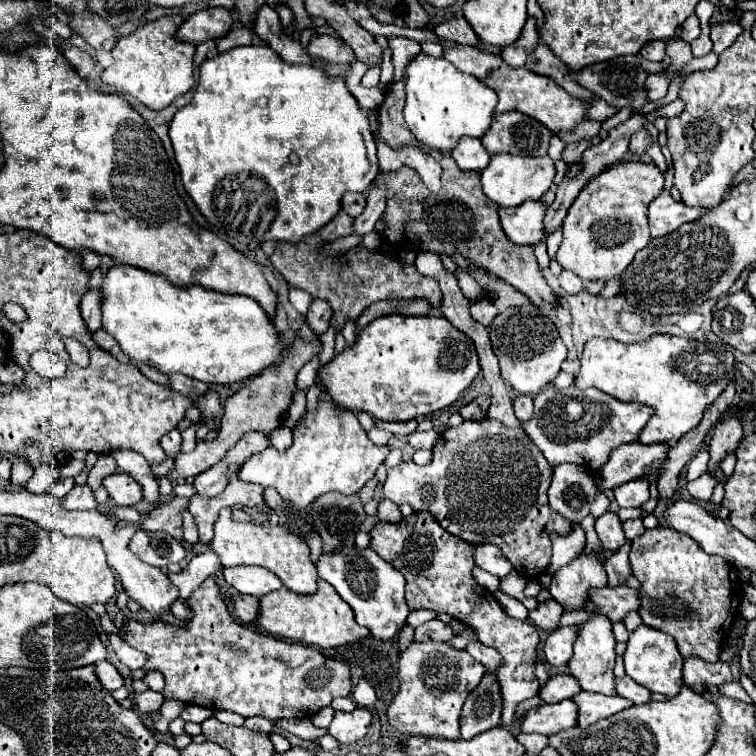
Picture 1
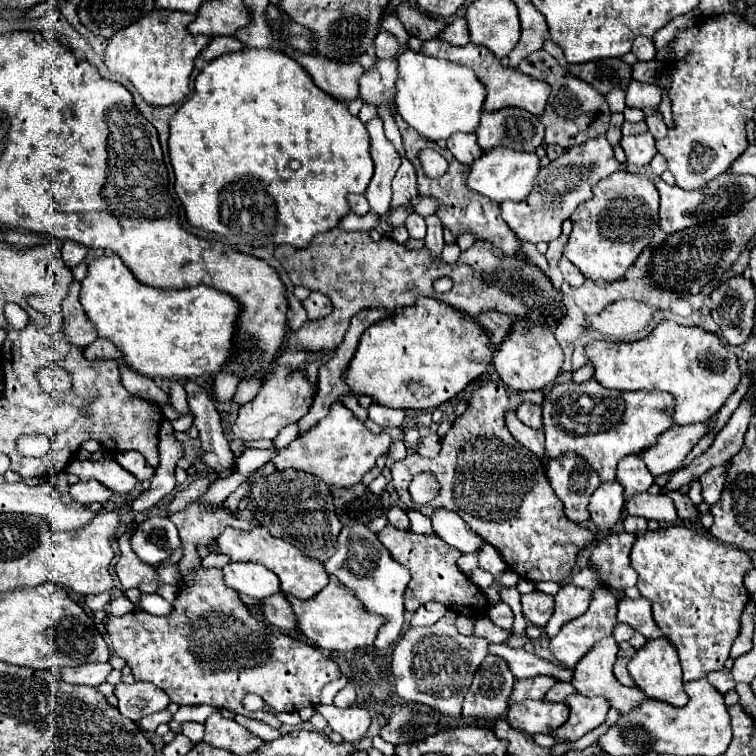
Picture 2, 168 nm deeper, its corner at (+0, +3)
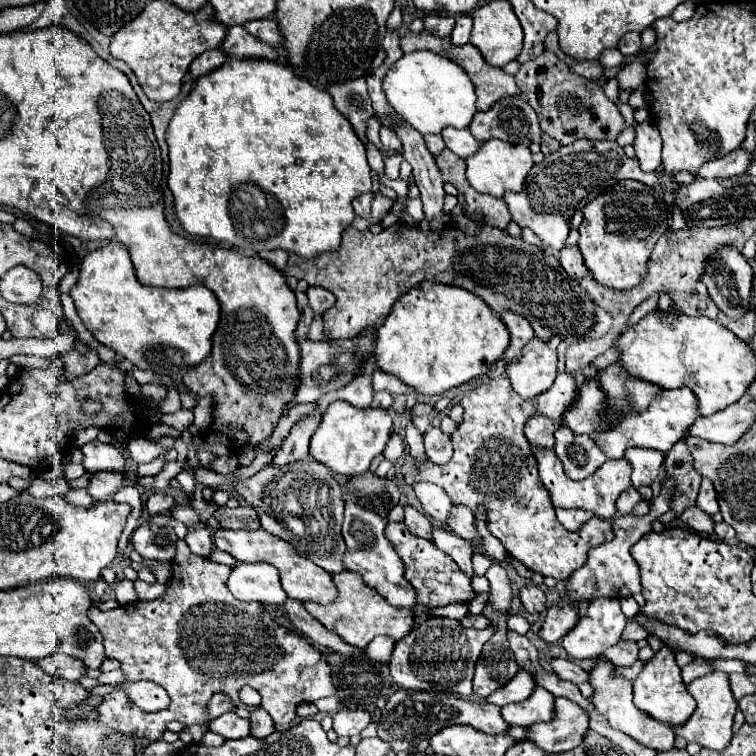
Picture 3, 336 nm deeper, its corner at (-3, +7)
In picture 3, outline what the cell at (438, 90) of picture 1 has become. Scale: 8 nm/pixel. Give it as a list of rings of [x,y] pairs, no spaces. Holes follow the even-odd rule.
[[[416,50],[404,54],[386,72],[382,88],[388,104],[422,136],[440,134],[442,128],[468,128],[476,114],[476,92],[468,74],[446,56],[438,56],[428,50]]]

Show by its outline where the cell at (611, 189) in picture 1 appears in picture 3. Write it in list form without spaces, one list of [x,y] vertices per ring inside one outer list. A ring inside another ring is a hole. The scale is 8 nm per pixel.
[[[622,180],[584,206],[578,248],[596,282],[614,290],[638,286],[646,276],[646,262],[654,244],[668,228],[668,208],[662,194],[636,180]]]

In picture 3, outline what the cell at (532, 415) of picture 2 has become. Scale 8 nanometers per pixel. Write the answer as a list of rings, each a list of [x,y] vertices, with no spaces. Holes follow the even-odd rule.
[[[532,416],[526,422],[526,438],[534,448],[554,448],[554,422],[546,416]]]

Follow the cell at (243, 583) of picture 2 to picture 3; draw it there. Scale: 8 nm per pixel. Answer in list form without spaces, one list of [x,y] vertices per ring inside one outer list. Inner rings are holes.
[[[242,564],[232,570],[228,578],[228,588],[238,600],[262,602],[262,604],[284,604],[286,592],[280,586],[278,570],[270,564]]]

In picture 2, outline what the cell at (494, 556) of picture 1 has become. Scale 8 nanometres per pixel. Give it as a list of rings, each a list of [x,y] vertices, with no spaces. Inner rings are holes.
[[[437,510],[431,520],[433,520],[433,530],[453,548],[461,550],[463,554],[477,554],[481,550],[485,540],[479,534],[475,534],[459,514]]]

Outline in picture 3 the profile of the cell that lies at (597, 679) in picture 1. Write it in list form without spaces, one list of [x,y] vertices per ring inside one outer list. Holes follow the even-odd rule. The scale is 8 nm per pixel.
[[[598,660],[598,664],[592,668],[590,672],[590,684],[596,688],[592,704],[596,706],[596,710],[600,714],[604,714],[604,718],[610,722],[610,726],[614,730],[620,730],[624,734],[628,734],[630,738],[634,738],[638,744],[652,748],[656,752],[664,752],[664,750],[672,750],[674,748],[674,732],[672,728],[652,720],[650,716],[646,716],[644,712],[640,712],[634,702],[632,702],[632,682],[628,682],[622,676],[614,676],[614,666],[608,660]]]

